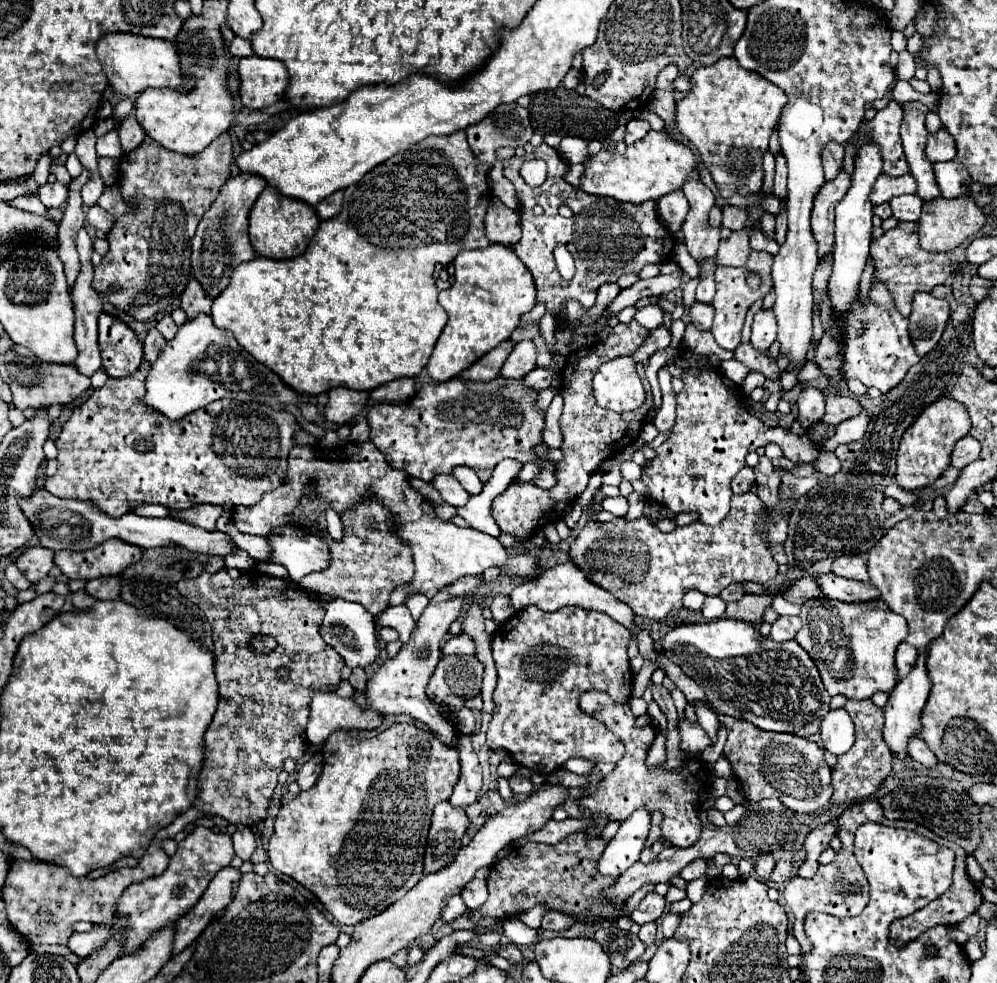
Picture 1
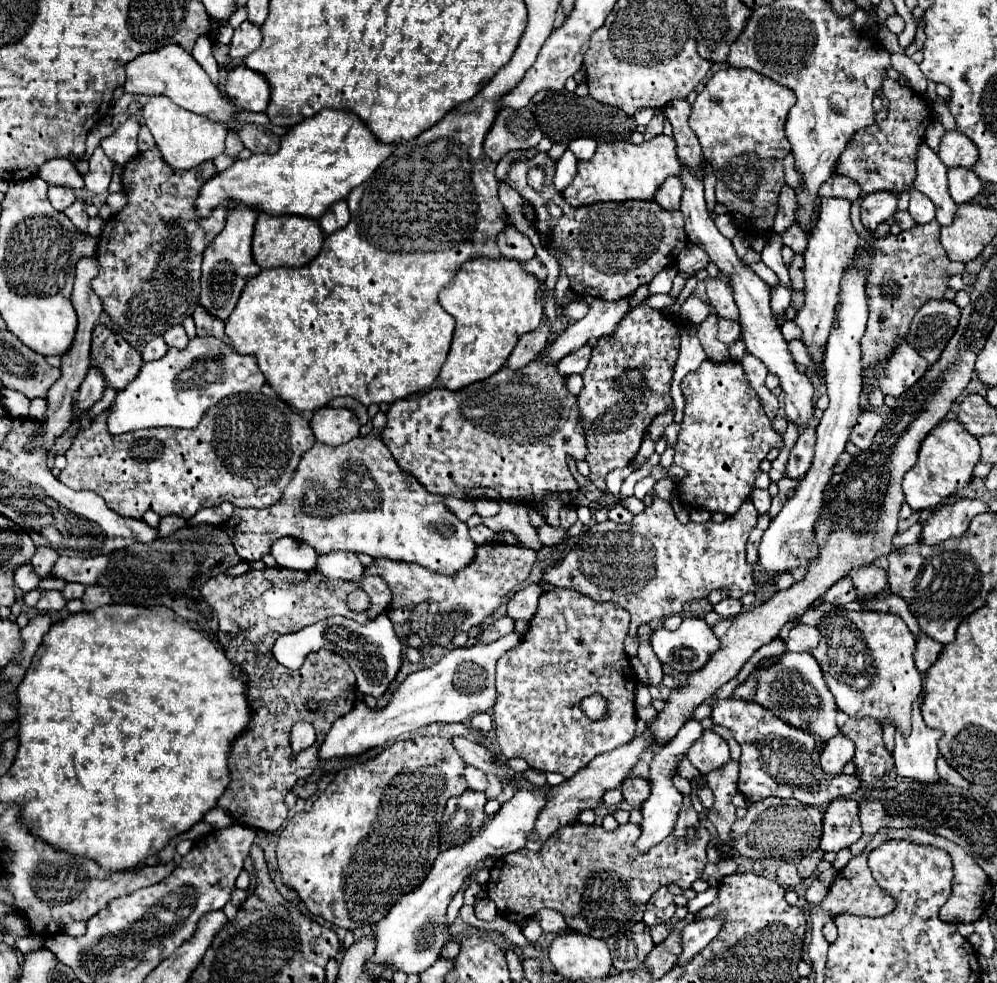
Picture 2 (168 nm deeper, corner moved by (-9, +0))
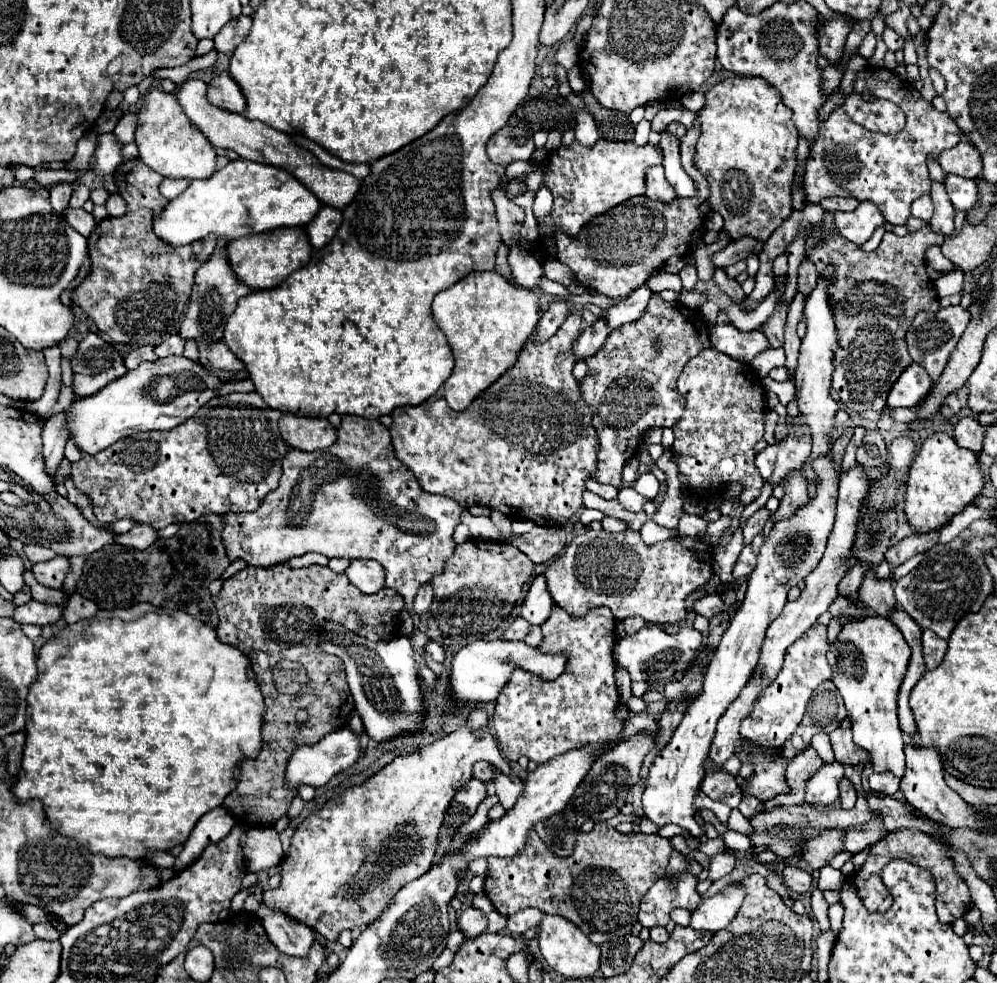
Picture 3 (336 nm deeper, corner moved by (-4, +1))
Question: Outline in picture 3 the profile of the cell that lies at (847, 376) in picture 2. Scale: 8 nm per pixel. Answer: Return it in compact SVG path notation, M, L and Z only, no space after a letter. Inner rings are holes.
M820 457L814 461L814 471L820 481L816 485L816 497L808 501L792 519L778 521L770 535L766 537L760 555L756 557L756 567L750 575L746 599L736 611L730 627L722 635L722 641L708 665L704 675L702 691L690 703L682 723L678 725L672 741L660 751L650 767L648 783L644 789L644 815L658 827L666 823L676 823L694 837L700 837L702 827L696 823L694 797L700 791L704 779L704 761L708 759L710 745L716 733L716 723L726 711L726 707L738 697L746 681L750 679L754 665L758 665L758 653L766 635L768 625L782 613L786 605L786 595L790 587L796 587L808 573L812 573L824 555L830 529L834 525L836 495L838 495L838 473L832 469L832 457Z

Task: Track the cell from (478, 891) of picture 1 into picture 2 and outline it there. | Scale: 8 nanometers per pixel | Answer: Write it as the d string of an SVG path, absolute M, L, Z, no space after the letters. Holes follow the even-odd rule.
M481 898L475 904L475 916L481 920L495 920L499 916L499 910L495 902L491 902L491 898Z

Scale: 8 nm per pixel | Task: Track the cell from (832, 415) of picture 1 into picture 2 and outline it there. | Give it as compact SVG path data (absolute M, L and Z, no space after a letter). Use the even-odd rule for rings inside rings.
M861 410L861 414L857 418L857 424L855 424L849 440L857 448L867 450L873 444L873 436L877 434L877 430L881 426L883 426L883 418L879 416L879 412L875 412L875 410Z

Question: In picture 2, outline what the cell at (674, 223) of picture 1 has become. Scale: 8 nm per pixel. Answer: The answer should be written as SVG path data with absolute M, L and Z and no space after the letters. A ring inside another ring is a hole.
M667 178L667 182L663 182L663 186L657 190L655 202L665 210L679 210L681 194L683 194L681 178Z

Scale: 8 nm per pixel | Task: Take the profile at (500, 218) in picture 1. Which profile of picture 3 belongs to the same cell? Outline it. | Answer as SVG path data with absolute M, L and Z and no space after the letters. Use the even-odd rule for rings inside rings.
M520 245L510 247L508 263L512 269L514 281L524 289L540 289L540 279L544 277L544 269L534 255L528 255Z

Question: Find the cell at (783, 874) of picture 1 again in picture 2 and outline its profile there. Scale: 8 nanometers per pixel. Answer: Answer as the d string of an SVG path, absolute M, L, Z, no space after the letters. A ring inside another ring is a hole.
M815 850L815 852L811 852L811 854L807 854L807 856L803 856L799 862L797 862L797 870L799 870L799 878L809 878L813 872L815 872L815 868L817 868L817 862L821 860L821 856L823 856L823 850Z

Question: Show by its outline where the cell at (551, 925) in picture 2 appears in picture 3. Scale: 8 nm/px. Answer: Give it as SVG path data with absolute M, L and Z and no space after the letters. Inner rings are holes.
M524 909L524 911L518 911L514 915L508 917L508 931L512 935L522 935L526 929L530 927L538 927L540 921L542 921L542 913L538 909Z

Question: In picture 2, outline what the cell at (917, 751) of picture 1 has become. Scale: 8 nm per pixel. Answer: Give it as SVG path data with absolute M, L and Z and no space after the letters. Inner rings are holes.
M943 756L937 758L937 772L939 772L939 776L941 776L945 782L949 782L949 784L953 784L953 786L961 786L961 788L967 788L967 786L969 786L969 782L967 782L965 778L961 778L961 776L945 762Z

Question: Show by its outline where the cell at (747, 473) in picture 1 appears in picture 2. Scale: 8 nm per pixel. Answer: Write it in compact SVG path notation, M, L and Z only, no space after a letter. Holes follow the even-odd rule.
M753 488L751 490L751 502L755 504L755 508L757 508L759 514L765 514L769 510L769 506L771 506L771 496L763 488Z

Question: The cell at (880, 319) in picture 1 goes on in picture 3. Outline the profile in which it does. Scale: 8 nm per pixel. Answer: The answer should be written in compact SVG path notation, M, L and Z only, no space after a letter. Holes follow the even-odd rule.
M912 363L896 381L888 395L888 407L916 407L932 389L932 381L920 365Z

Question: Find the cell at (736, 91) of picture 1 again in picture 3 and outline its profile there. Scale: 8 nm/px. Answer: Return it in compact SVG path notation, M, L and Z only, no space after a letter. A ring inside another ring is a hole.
M730 77L714 85L706 93L706 107L698 111L702 123L702 135L696 143L694 165L706 177L710 185L710 209L724 217L724 229L732 241L746 235L766 241L780 221L792 213L792 177L794 177L794 153L798 147L798 129L792 121L790 109L782 103L778 91L774 91L766 81L758 77Z

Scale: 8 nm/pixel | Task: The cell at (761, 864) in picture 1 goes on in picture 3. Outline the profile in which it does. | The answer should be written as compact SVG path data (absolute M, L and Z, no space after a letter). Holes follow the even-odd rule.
M786 867L782 871L782 879L784 879L784 885L798 895L806 895L812 887L812 877L798 867Z

